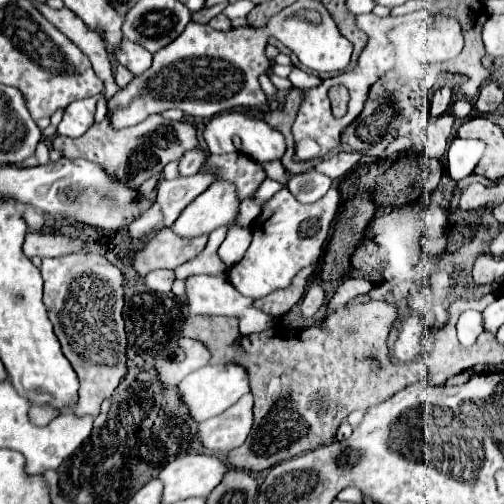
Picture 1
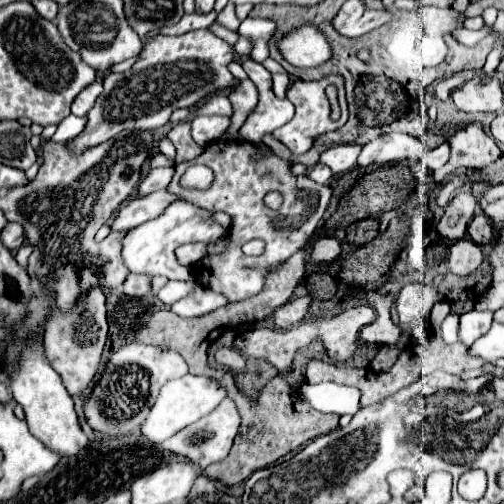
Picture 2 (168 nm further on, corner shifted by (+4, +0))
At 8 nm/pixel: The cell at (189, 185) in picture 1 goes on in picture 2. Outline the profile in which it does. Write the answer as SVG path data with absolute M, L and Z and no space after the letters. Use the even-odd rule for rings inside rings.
M166 189L162 191L156 191L154 195L146 195L142 199L134 199L134 201L128 201L126 205L122 205L112 223L110 223L110 229L112 231L128 231L148 219L154 219L158 217L174 199L174 195L170 195Z

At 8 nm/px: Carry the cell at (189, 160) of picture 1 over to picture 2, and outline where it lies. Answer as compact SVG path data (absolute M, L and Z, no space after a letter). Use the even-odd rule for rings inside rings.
M164 167L164 169L154 169L150 171L140 183L138 183L138 193L136 197L144 197L144 195L150 195L158 189L166 189L170 179L174 175L174 167Z

